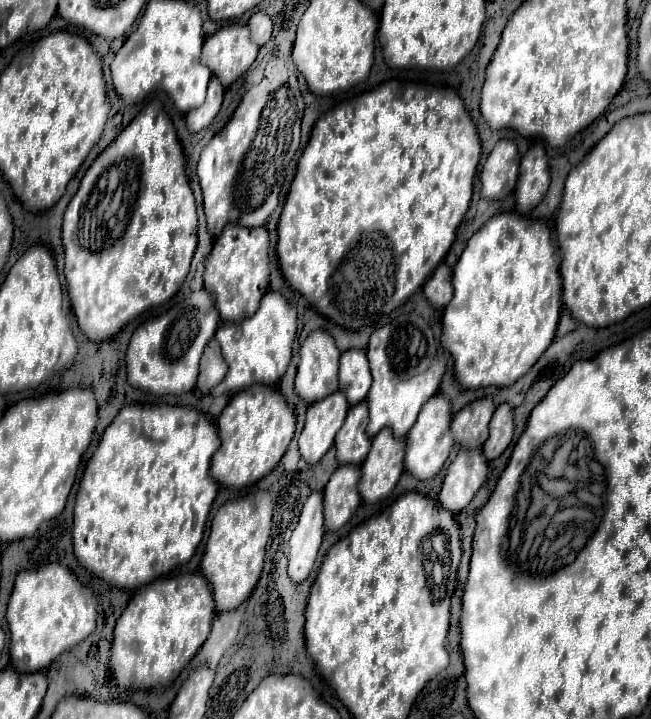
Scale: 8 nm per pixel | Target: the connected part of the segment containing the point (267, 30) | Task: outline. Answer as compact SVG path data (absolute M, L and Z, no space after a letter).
M254 12L248 20L250 36L258 46L264 46L272 36L272 20L266 12Z

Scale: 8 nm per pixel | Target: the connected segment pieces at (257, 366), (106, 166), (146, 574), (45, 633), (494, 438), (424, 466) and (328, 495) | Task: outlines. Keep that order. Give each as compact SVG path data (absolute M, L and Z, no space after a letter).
M266 292L262 296L258 312L254 316L238 322L238 324L220 324L216 330L216 338L222 346L222 356L228 364L228 374L224 380L210 390L212 396L220 394L236 394L252 384L266 384L276 386L278 380L284 376L290 358L292 358L292 344L296 338L296 322L298 314L296 308L280 292Z
M158 100L150 102L118 138L92 162L78 192L70 200L62 222L66 254L66 282L72 310L80 330L92 342L104 342L118 334L132 318L148 308L168 302L182 286L196 250L196 206L188 186L182 144L170 116Z
M132 404L118 412L86 464L74 506L74 556L94 576L122 590L142 588L188 562L200 544L218 482L210 476L210 456L218 448L214 422L194 408Z
M50 564L46 568L34 570L34 572L20 572L14 582L14 590L8 602L6 620L10 626L10 658L12 666L18 672L40 672L50 666L50 662L62 654L64 650L70 650L72 646L80 644L84 638L88 638L96 628L96 600L92 596L92 590L86 588L78 578L60 564Z
M500 404L492 416L490 426L492 426L490 436L488 436L486 444L482 446L486 460L498 458L508 448L512 434L514 434L514 412L512 412L512 408L508 404Z
M436 394L432 396L424 406L422 406L422 412L418 414L418 420L416 424L410 428L408 436L406 436L406 456L404 456L404 468L406 472L410 472L414 478L418 480L430 480L434 478L440 468L444 466L452 446L454 446L454 440L450 436L450 420L452 420L452 414L450 414L450 400L442 394Z
M338 466L324 488L324 528L340 530L360 504L358 466Z

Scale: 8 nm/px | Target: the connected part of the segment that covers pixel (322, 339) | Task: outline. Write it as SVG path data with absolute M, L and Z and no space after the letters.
M314 330L300 348L300 364L294 390L306 404L330 396L338 388L340 350L324 330Z

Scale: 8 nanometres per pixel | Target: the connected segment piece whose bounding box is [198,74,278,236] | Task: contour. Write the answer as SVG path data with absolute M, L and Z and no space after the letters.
M264 74L264 80L258 86L252 86L244 94L232 120L210 140L210 144L200 154L198 178L204 192L204 212L206 212L208 232L212 236L220 236L220 232L228 222L254 228L254 226L262 226L268 220L266 212L254 212L254 216L246 216L242 208L234 208L234 200L230 200L230 196L234 196L234 176L238 176L238 164L242 164L242 156L250 152L250 144L254 144L254 136L258 136L258 124L262 124L262 108L270 104L270 96L274 96L274 88L278 88L278 74Z

